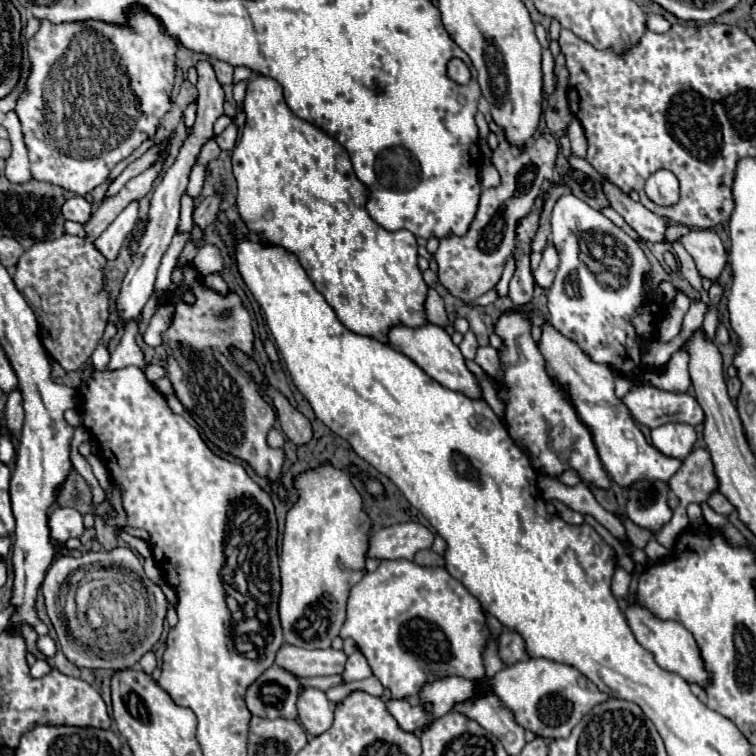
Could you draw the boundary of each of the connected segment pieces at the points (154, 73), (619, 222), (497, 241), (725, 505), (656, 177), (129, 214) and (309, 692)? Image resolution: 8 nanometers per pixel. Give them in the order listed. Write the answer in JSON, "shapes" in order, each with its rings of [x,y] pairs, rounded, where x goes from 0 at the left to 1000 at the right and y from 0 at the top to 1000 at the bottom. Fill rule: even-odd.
{"shapes":[[[[190,8],[169,13],[169,34],[148,34],[143,29],[82,29],[66,32],[56,26],[53,40],[37,53],[42,95],[37,124],[21,138],[29,161],[29,177],[40,204],[42,233],[82,246],[103,259],[114,259],[135,243],[146,225],[175,204],[193,183],[206,177],[209,159],[225,146],[225,122],[230,114],[233,53],[217,45],[217,34]]],[[[807,272],[796,275],[796,283],[799,283],[802,288],[807,288],[807,291],[810,291],[815,299],[820,299],[820,302],[823,302],[823,304],[825,304],[831,312],[836,312],[836,315],[844,315],[844,310],[841,310],[841,307],[839,307],[839,304],[836,304],[836,302],[833,302],[828,294],[825,294],[825,288],[823,288],[823,286],[820,286],[815,278],[810,278]]],[[[714,177],[693,193],[675,193],[669,183],[659,183],[651,217],[661,228],[664,241],[656,249],[640,249],[635,257],[632,280],[614,312],[590,312],[574,336],[579,347],[579,370],[603,394],[624,399],[651,384],[664,365],[669,344],[683,331],[683,294],[704,280],[709,262],[725,249],[733,235],[738,185],[730,177]]],[[[944,651],[939,659],[937,659],[937,667],[950,677],[950,680],[958,680],[963,683],[966,677],[971,677],[971,669],[963,664],[963,659],[958,659],[958,653],[952,651]]],[[[868,225],[854,238],[854,257],[873,272],[889,272],[897,267],[897,235],[886,225]]],[[[183,267],[169,270],[161,283],[124,317],[127,331],[135,333],[135,339],[140,344],[153,344],[153,339],[159,336],[159,328],[164,323],[164,317],[175,310],[177,299],[183,291]]],[[[402,910],[402,915],[394,921],[394,952],[405,968],[423,974],[439,960],[439,950],[442,937],[437,937],[431,918],[418,910]]]]}

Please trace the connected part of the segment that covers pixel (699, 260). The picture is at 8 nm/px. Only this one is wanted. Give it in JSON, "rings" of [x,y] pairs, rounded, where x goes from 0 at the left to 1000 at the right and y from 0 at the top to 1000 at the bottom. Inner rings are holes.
{"rings":[[[913,304],[899,315],[899,323],[918,341],[926,365],[947,370],[963,347],[958,320],[942,304]]]}

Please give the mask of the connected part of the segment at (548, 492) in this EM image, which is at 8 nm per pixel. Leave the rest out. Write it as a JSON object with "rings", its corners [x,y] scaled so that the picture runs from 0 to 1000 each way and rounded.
{"rings":[[[712,630],[712,646],[717,651],[717,659],[720,661],[741,661],[746,664],[751,672],[762,675],[762,677],[770,677],[770,680],[778,680],[783,683],[791,693],[796,693],[810,709],[815,712],[825,712],[828,704],[825,704],[825,696],[823,690],[810,683],[807,677],[802,677],[791,664],[788,659],[783,656],[780,646],[775,640],[762,640],[762,643],[749,643],[743,638],[730,638],[730,632],[722,632],[722,630]]]}

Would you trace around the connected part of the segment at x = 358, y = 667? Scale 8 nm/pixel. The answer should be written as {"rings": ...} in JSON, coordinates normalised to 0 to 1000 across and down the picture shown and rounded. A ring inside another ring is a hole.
{"rings":[[[471,860],[460,876],[458,876],[458,886],[455,886],[455,899],[466,902],[466,899],[481,899],[487,894],[492,894],[492,886],[487,881],[487,873],[481,870],[481,865],[476,865],[476,860]]]}

